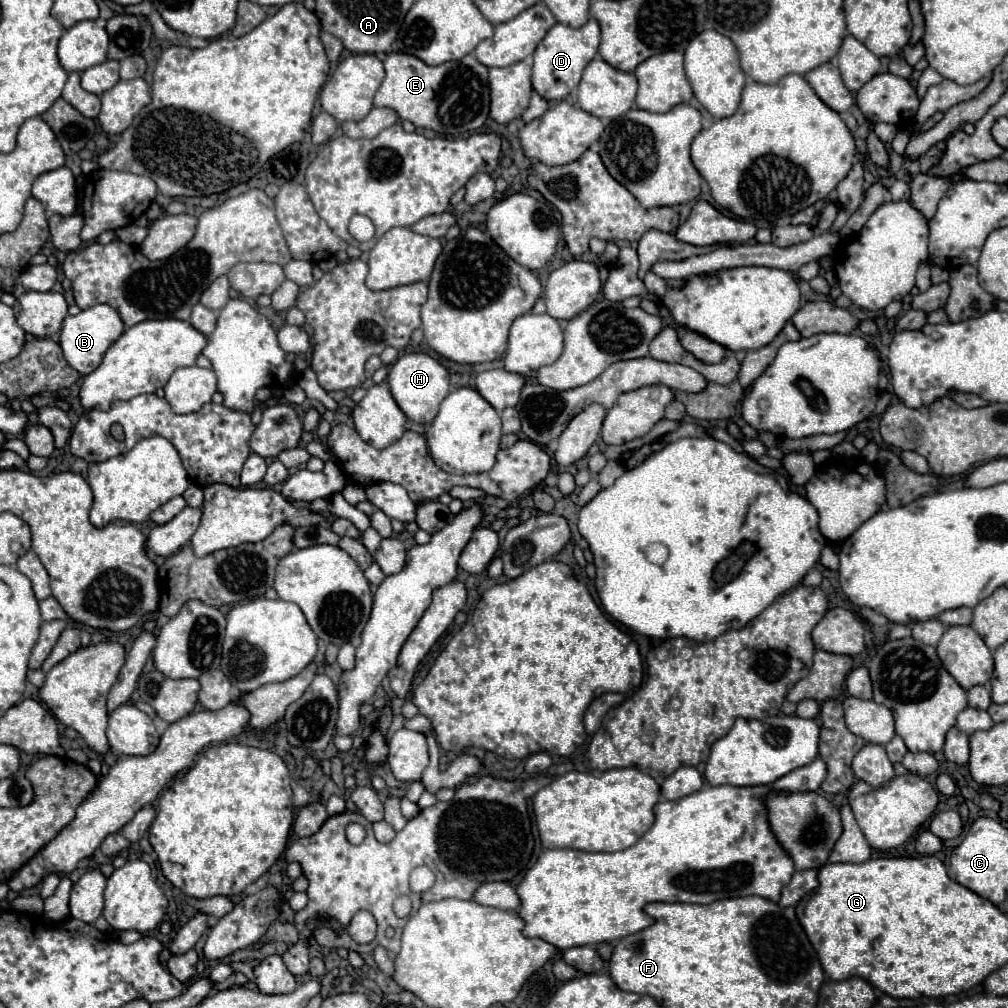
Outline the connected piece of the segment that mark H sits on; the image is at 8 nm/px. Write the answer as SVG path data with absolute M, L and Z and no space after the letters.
M411 352L411 354L403 354L401 358L397 358L389 368L387 382L403 414L413 422L423 422L423 424L431 422L437 416L439 404L449 392L447 368L441 366L437 360L433 360L429 354L421 354L421 352Z

